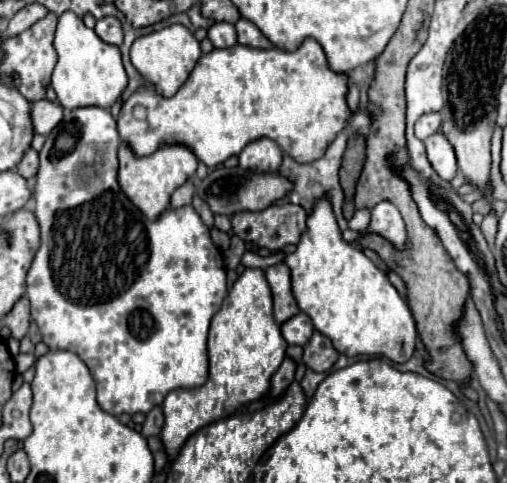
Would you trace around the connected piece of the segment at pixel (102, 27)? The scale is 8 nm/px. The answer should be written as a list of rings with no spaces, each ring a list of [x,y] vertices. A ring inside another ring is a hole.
[[[102,17],[96,21],[96,27],[94,31],[98,33],[98,37],[106,43],[112,43],[112,45],[122,45],[122,23],[120,19],[116,17]]]

